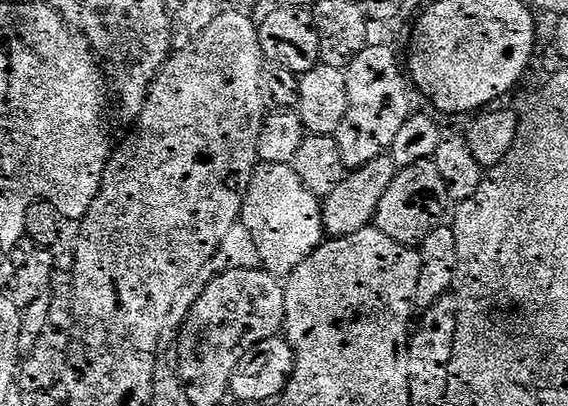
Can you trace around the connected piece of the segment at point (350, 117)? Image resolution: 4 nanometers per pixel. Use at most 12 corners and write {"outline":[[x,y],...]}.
{"outline":[[389,45],[345,70],[335,136],[352,171],[386,156],[411,115],[411,85]]}

